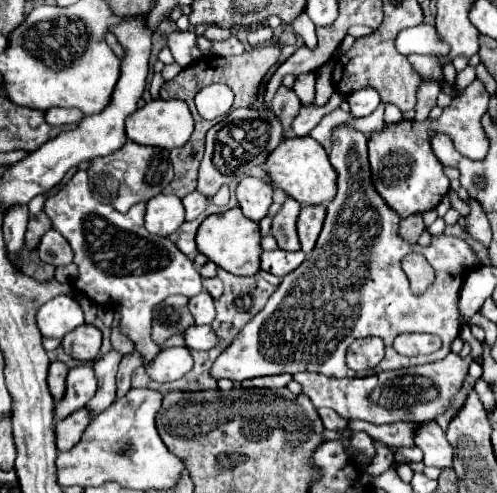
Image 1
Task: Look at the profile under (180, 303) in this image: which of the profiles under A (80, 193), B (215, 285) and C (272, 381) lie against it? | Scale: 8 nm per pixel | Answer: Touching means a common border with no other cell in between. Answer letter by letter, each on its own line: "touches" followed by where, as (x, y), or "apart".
A: touches (154, 309)
B: apart
C: apart

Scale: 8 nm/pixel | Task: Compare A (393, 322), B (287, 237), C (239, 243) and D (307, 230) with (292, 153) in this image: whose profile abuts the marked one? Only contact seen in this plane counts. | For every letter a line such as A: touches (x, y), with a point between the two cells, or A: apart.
A: touches (336, 180)
B: touches (295, 200)
C: apart
D: touches (314, 204)

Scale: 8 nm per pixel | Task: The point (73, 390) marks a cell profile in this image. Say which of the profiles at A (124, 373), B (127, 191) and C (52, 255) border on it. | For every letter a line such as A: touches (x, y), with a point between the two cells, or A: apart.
A: apart
B: apart
C: apart

